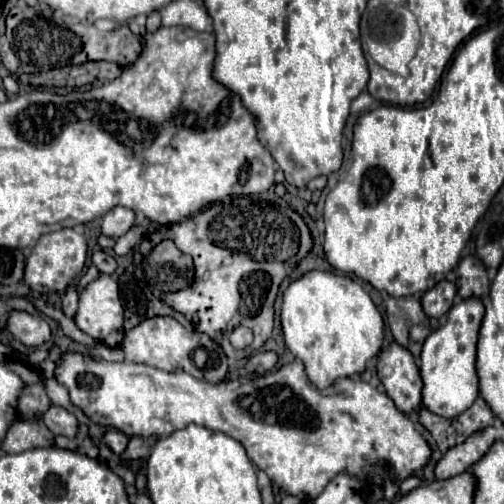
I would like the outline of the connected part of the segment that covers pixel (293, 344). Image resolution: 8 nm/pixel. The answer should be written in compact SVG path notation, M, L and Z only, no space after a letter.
M306 271L296 281L292 281L282 295L282 331L290 353L306 365L306 373L314 385L330 385L338 377L350 377L366 369L366 361L378 355L384 343L384 321L370 295L350 277L336 275L330 271Z

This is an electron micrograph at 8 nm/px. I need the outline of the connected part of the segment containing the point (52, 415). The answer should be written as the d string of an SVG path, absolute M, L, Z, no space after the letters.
M52 405L44 415L44 425L54 433L54 435L64 435L64 437L74 437L76 429L78 429L78 421L76 417L66 411L64 407L56 407Z

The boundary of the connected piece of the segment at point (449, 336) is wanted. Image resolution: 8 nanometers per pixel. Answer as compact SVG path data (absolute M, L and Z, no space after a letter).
M464 299L448 311L448 321L436 333L428 335L420 353L420 377L422 377L422 405L446 419L464 413L478 397L476 377L476 343L478 329L484 317L484 305L480 299Z

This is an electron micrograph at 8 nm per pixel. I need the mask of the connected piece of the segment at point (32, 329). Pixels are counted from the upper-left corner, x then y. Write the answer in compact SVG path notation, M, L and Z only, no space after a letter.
M10 311L6 321L6 331L28 347L38 347L50 339L50 327L48 323L32 313L26 311Z

